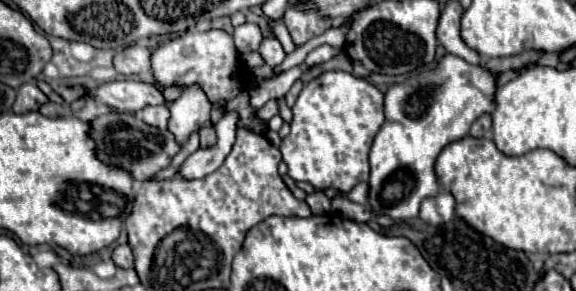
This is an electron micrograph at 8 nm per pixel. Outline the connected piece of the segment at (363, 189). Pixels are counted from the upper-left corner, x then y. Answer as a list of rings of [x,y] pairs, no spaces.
[[[361,182],[360,184],[356,185],[347,195],[344,197],[360,204],[367,204],[368,203],[368,190],[369,185],[367,182]]]

